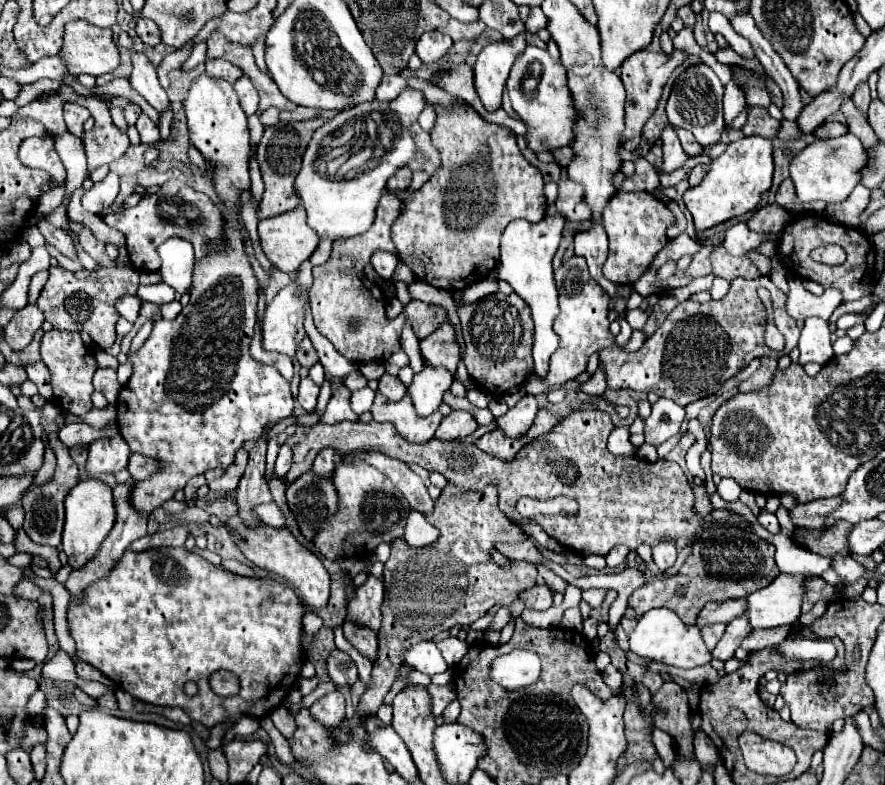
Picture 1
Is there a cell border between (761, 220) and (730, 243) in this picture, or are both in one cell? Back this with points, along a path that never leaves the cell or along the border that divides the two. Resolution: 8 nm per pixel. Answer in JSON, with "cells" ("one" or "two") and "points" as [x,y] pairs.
{"cells":"two","points":[[746,221],[747,226],[749,226],[749,228],[751,230],[754,230],[755,232],[776,235],[779,234]]}

